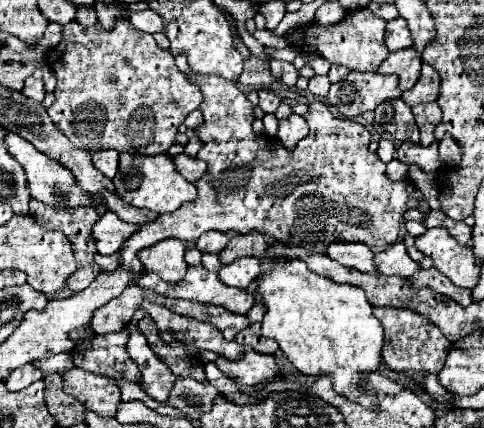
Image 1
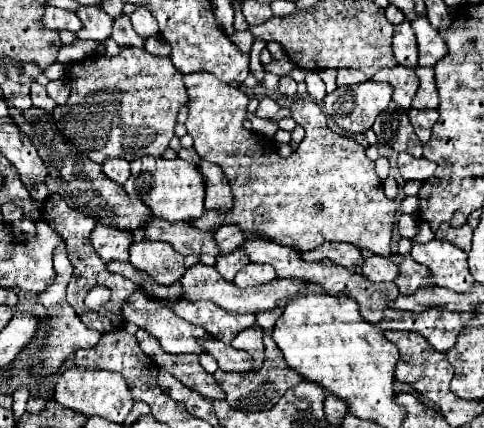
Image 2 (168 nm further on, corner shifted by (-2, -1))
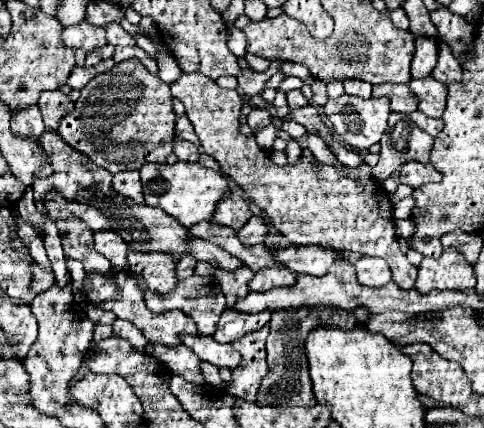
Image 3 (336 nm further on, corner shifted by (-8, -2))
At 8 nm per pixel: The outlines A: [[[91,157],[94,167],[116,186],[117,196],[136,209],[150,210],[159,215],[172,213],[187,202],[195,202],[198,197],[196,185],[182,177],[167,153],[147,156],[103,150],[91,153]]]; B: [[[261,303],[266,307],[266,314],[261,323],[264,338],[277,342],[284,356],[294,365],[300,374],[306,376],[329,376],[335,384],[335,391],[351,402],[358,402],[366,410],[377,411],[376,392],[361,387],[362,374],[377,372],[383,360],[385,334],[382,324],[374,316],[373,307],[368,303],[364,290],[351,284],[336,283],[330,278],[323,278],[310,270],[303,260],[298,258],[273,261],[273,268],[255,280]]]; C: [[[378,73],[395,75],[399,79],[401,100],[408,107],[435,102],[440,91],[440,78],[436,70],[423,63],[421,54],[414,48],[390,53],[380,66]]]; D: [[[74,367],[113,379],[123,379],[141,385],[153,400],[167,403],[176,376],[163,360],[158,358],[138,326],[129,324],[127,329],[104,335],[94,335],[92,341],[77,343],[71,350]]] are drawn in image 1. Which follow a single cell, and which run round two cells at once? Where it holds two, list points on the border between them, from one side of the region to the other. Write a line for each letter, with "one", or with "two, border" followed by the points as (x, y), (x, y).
A: two, border (119, 153), (118, 167), (113, 179)
B: one
C: two, border (422, 62), (420, 75), (417, 80), (411, 87), (402, 92)
D: two, border (127, 329), (127, 354), (137, 365), (141, 384)

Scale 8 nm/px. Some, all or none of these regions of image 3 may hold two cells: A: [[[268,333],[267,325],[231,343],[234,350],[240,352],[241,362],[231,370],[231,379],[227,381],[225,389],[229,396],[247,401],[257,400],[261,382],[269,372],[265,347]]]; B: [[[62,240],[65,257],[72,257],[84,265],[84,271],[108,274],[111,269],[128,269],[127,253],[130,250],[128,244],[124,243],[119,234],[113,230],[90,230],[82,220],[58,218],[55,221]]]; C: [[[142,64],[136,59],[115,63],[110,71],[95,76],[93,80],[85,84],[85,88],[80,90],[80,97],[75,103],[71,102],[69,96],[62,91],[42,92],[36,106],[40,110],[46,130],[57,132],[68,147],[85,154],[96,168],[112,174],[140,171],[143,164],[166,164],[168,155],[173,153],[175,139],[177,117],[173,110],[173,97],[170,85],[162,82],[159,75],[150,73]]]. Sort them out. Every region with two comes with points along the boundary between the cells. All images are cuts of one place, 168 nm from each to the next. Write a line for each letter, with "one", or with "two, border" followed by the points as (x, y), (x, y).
A: one
B: two, border (94, 232), (92, 237), (94, 248), (112, 267)
C: two, border (75, 103), (71, 112), (59, 123), (56, 128), (57, 131)

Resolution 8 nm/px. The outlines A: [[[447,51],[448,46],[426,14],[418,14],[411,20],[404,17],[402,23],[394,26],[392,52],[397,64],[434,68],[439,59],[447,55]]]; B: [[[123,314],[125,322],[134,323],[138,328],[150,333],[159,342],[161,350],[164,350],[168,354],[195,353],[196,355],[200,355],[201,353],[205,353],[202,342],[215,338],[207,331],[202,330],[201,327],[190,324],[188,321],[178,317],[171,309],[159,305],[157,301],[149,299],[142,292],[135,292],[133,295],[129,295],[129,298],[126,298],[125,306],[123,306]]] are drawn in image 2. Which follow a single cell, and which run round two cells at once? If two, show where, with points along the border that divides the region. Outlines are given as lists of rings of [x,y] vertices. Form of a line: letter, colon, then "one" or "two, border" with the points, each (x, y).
A: two, border (409, 20), (409, 25), (416, 40), (418, 65)
B: one

